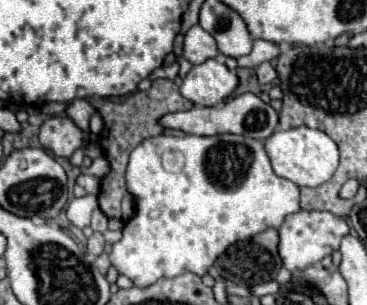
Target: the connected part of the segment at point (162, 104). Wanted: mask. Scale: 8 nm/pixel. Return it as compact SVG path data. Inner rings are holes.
M155 79L151 83L149 91L135 91L131 93L125 101L121 103L113 103L109 99L101 99L101 97L91 97L89 103L101 113L105 127L99 133L99 145L103 149L105 159L109 161L109 173L101 179L101 193L99 193L99 207L107 217L113 219L121 219L121 199L127 193L125 187L125 169L127 169L127 161L129 161L129 153L131 149L135 149L135 145L139 145L139 141L147 139L147 137L155 137L161 135L165 129L159 125L159 119L167 113L175 113L175 111L187 111L193 107L191 101L187 101L181 93L179 87L169 81L169 79Z

